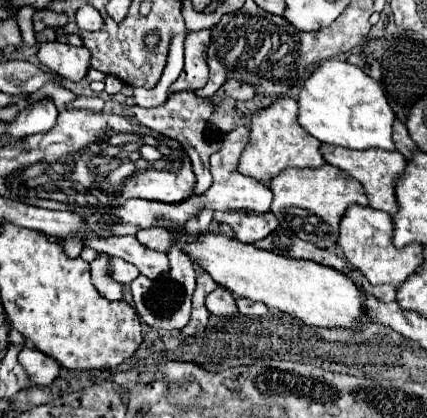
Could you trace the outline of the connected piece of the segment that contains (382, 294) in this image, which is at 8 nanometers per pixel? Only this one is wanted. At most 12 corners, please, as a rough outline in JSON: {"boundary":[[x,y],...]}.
{"boundary":[[363,279],[363,289],[377,299],[389,303],[397,301],[397,289],[371,285]]}

